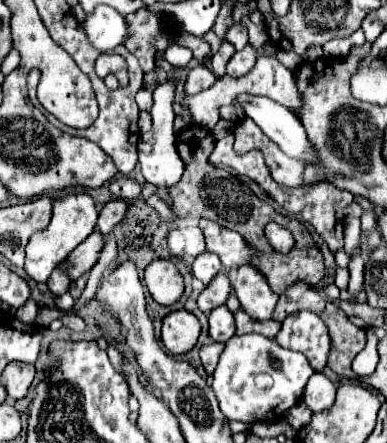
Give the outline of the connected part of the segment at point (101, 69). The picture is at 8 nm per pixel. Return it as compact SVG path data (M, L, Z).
M100 55L96 61L96 73L104 79L108 73L116 75L120 87L128 85L128 71L126 71L126 61L120 55Z

